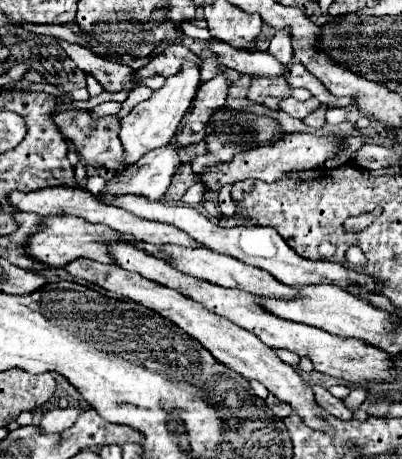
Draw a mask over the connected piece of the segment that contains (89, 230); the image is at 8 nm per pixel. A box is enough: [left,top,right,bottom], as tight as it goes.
[22,216,134,266]

